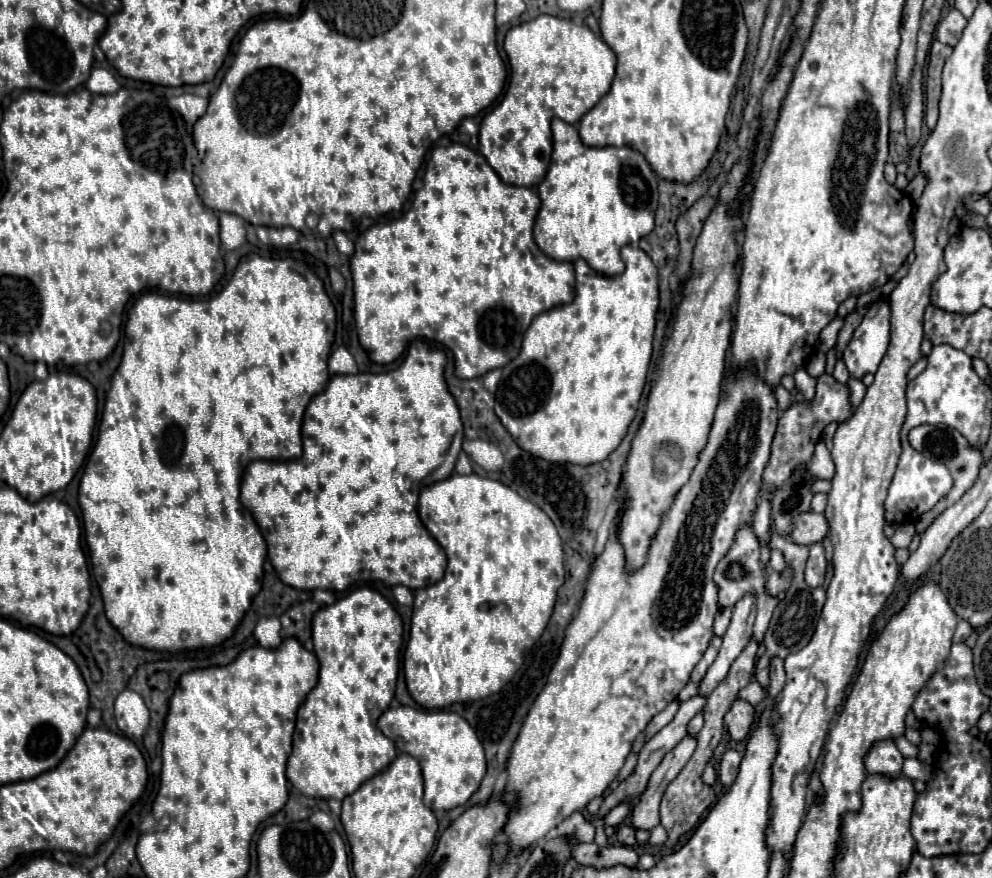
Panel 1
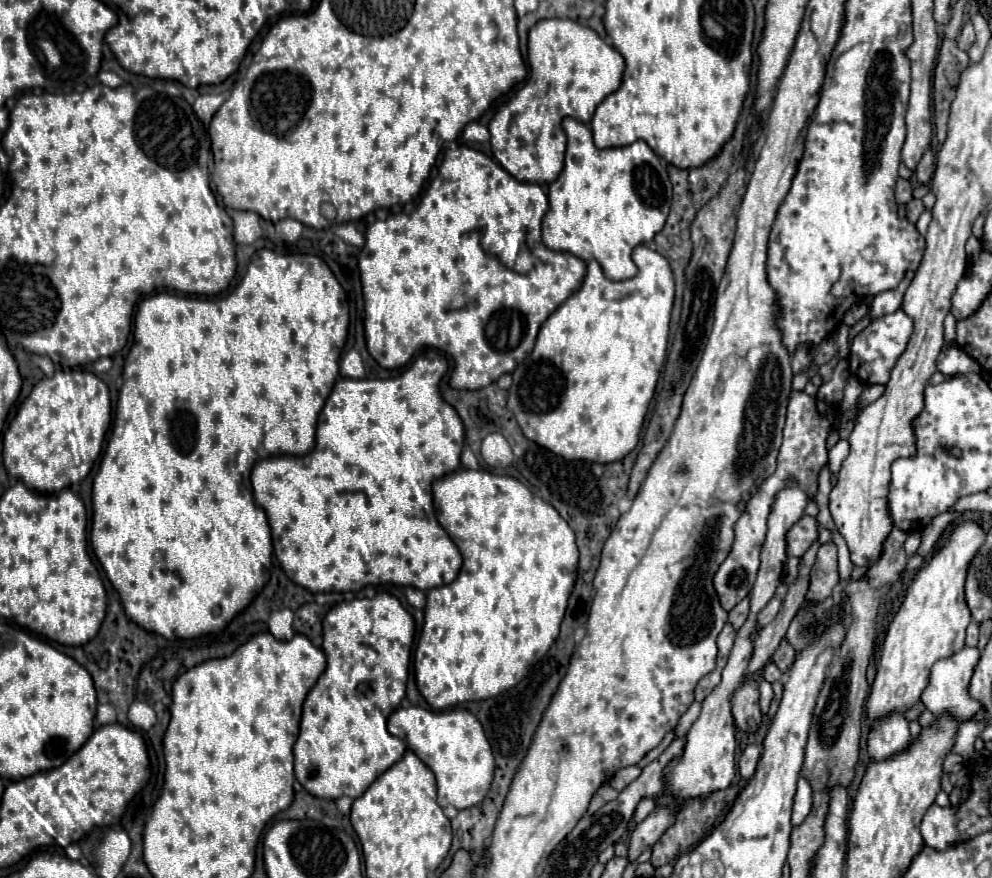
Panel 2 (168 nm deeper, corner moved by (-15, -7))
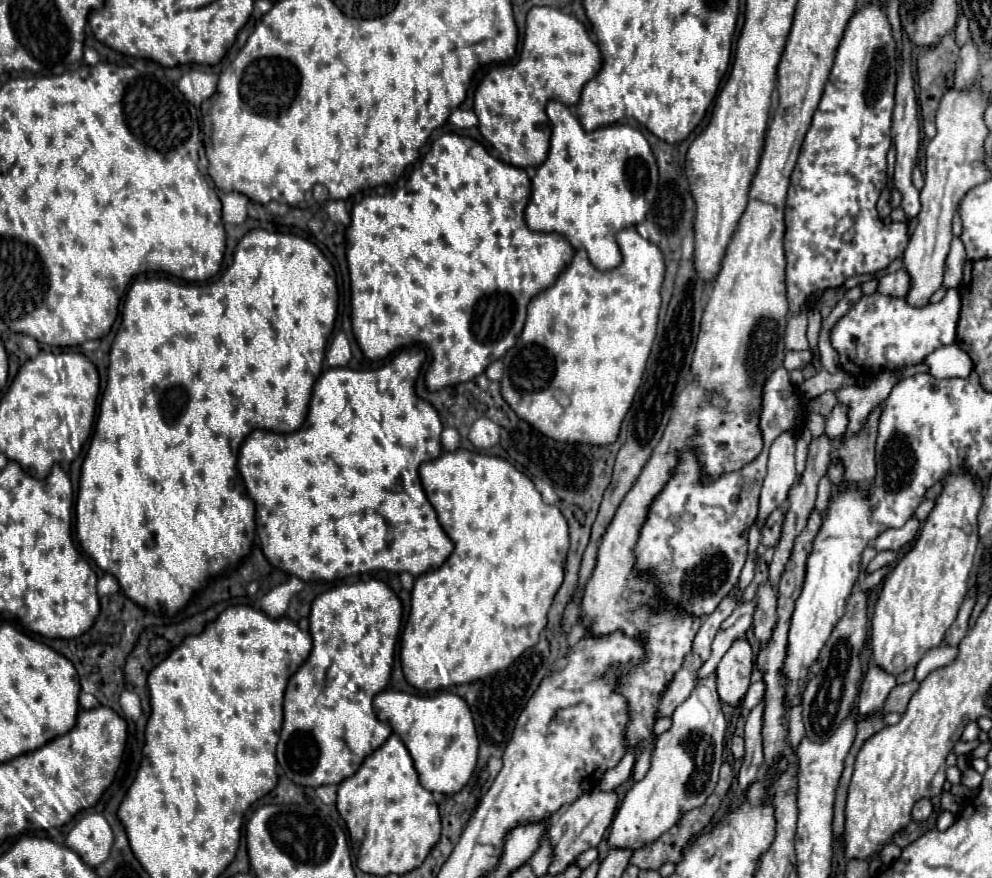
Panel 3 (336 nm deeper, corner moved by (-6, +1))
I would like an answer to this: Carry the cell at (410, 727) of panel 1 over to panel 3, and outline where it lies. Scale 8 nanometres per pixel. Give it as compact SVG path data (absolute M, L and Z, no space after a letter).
M384 690L374 698L374 712L382 722L388 720L392 730L402 738L426 790L456 794L468 784L478 762L478 738L470 708L460 696L452 692L414 696L398 690Z

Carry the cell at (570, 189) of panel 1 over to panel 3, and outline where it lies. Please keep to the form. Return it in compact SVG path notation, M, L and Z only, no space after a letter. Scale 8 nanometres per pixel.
M548 102L546 114L550 122L554 122L550 152L532 180L532 196L526 206L526 224L534 232L556 232L566 236L574 250L582 248L588 252L590 262L598 270L612 270L622 262L616 234L624 228L640 224L658 192L658 166L650 144L644 134L628 122L618 122L588 134L562 102Z

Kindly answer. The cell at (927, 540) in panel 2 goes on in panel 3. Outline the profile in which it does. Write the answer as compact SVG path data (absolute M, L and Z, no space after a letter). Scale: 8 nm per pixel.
M884 550L884 552L878 552L876 554L876 558L868 564L868 568L866 568L866 572L870 574L870 572L874 572L874 570L878 570L880 566L884 566L884 564L890 564L890 562L894 562L896 560L896 556L898 556L898 552L896 550Z

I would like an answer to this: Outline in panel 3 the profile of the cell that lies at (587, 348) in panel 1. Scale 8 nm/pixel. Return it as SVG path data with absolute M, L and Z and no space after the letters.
M624 228L616 238L624 258L622 264L614 270L600 272L588 260L586 250L578 250L558 280L550 288L536 294L528 304L524 332L516 346L510 348L502 360L502 398L520 420L558 442L592 446L616 442L622 420L632 406L636 390L642 384L646 362L654 344L660 310L660 288L664 282L662 252L658 246L644 240L636 228Z

